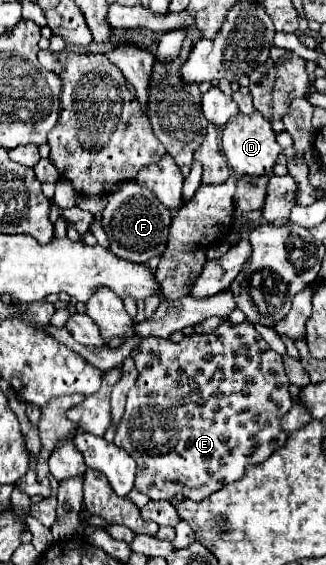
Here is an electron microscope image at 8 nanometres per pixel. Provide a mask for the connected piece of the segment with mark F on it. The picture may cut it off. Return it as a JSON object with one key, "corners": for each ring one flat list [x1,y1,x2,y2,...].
{"corners":[[135,180,121,182,109,194,109,202,103,210,103,230,107,230,107,238,111,242,111,252,123,258,127,250,149,250,155,246,167,246,167,234,171,224,171,212,147,190,139,186]]}

